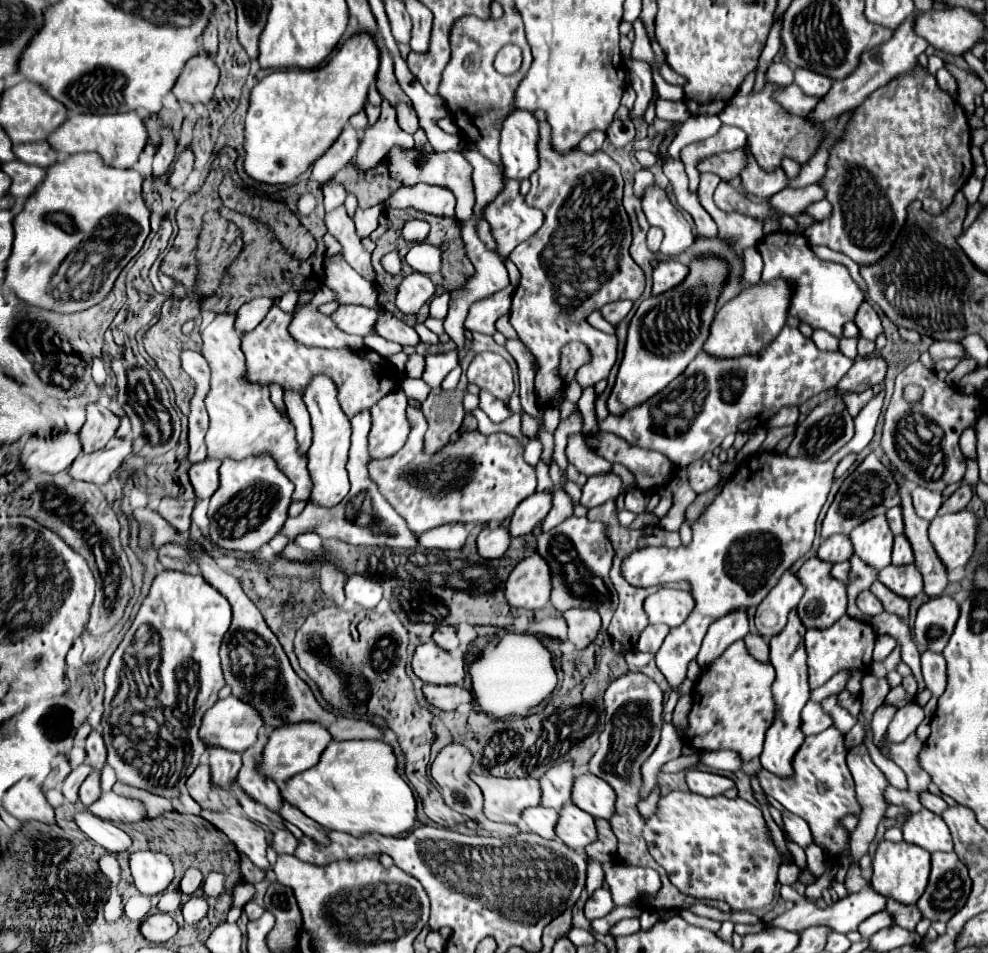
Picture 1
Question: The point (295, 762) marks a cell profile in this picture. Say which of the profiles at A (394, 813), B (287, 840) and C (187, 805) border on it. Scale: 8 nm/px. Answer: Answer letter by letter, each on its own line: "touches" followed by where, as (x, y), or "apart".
A: touches (312, 767)
B: apart
C: apart

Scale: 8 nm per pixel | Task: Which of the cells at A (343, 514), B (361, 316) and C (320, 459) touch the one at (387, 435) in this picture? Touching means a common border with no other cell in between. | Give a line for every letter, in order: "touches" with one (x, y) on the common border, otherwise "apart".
A: touches (368, 435)
B: apart
C: apart

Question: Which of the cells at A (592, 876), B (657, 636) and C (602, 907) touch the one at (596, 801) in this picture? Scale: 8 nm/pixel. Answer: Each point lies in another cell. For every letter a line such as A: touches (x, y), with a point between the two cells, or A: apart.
A: apart
B: apart
C: apart

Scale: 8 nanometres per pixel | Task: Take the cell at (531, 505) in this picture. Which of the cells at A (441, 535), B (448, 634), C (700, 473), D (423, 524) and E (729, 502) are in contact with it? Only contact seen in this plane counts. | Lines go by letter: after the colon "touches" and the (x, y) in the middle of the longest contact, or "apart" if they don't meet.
A: apart
B: apart
C: apart
D: touches (521, 501)
E: apart

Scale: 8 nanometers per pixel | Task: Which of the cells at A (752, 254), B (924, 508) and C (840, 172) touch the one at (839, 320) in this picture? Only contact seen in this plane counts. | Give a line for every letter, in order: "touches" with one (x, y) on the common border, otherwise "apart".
A: touches (762, 260)
B: apart
C: touches (806, 239)

